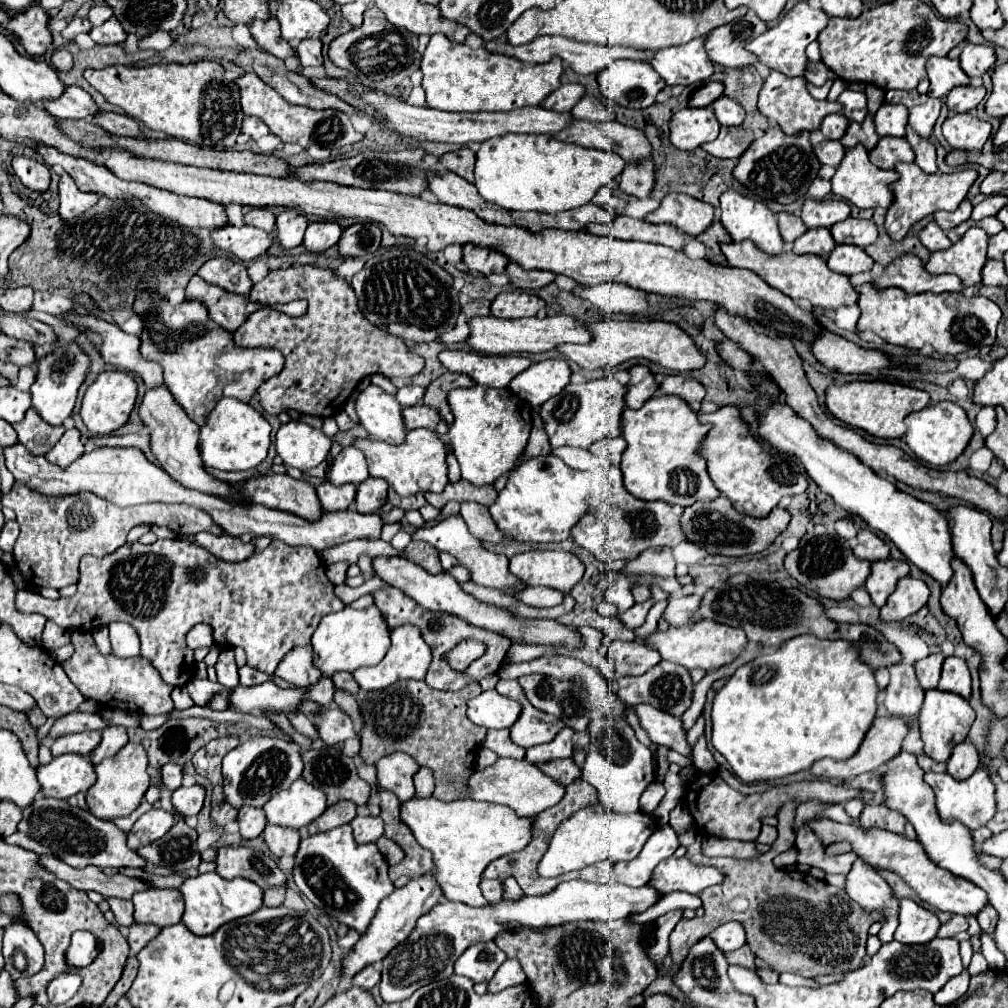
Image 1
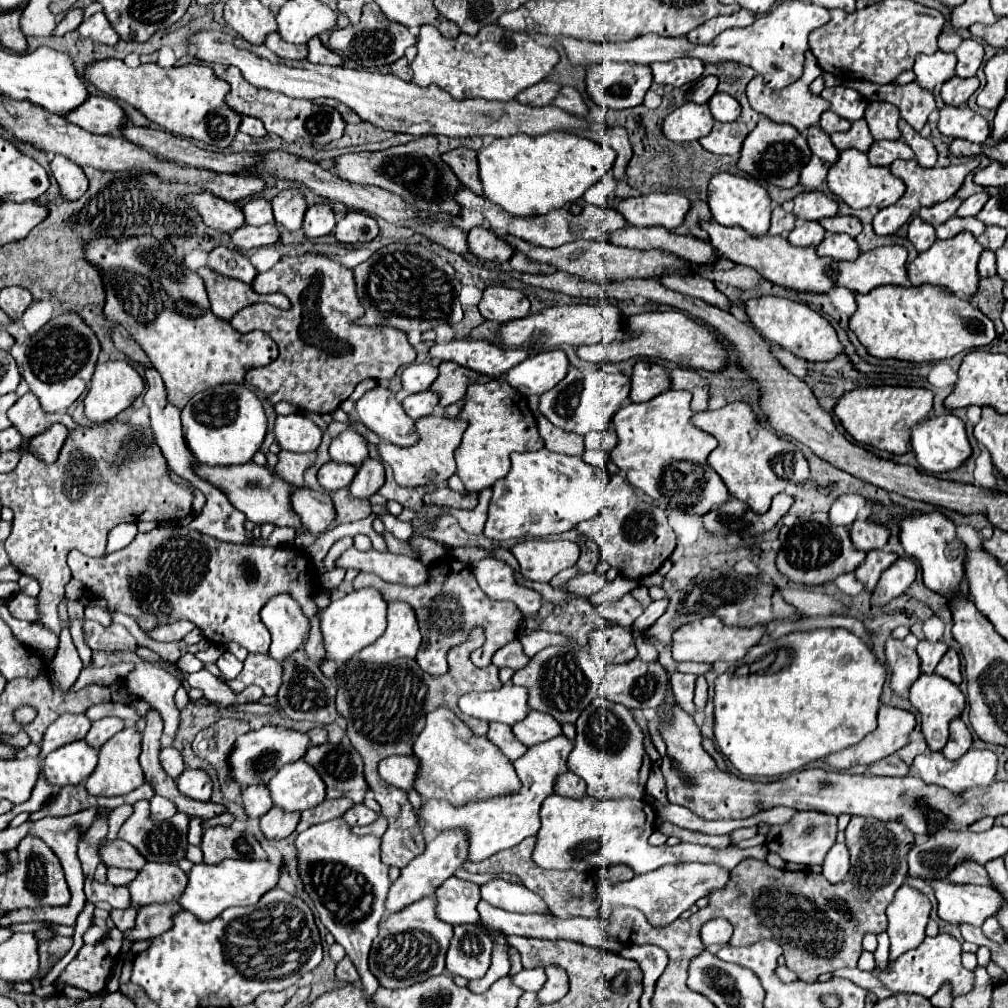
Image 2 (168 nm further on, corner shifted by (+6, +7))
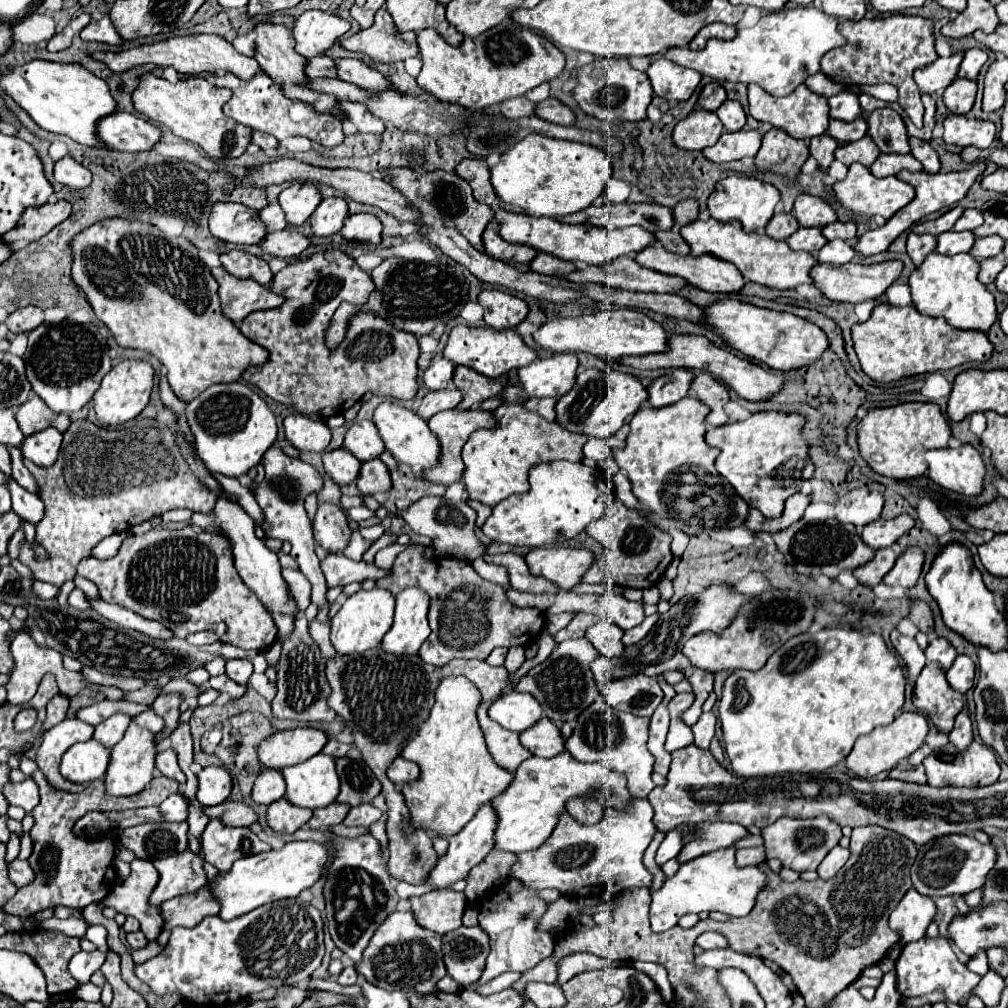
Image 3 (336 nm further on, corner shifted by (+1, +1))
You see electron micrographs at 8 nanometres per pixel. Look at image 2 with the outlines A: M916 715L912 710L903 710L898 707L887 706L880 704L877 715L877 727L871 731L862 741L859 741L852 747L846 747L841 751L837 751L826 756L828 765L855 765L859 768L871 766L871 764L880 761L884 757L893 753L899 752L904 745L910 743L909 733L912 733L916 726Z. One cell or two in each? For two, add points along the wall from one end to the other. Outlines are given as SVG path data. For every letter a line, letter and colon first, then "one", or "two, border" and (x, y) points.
A: one

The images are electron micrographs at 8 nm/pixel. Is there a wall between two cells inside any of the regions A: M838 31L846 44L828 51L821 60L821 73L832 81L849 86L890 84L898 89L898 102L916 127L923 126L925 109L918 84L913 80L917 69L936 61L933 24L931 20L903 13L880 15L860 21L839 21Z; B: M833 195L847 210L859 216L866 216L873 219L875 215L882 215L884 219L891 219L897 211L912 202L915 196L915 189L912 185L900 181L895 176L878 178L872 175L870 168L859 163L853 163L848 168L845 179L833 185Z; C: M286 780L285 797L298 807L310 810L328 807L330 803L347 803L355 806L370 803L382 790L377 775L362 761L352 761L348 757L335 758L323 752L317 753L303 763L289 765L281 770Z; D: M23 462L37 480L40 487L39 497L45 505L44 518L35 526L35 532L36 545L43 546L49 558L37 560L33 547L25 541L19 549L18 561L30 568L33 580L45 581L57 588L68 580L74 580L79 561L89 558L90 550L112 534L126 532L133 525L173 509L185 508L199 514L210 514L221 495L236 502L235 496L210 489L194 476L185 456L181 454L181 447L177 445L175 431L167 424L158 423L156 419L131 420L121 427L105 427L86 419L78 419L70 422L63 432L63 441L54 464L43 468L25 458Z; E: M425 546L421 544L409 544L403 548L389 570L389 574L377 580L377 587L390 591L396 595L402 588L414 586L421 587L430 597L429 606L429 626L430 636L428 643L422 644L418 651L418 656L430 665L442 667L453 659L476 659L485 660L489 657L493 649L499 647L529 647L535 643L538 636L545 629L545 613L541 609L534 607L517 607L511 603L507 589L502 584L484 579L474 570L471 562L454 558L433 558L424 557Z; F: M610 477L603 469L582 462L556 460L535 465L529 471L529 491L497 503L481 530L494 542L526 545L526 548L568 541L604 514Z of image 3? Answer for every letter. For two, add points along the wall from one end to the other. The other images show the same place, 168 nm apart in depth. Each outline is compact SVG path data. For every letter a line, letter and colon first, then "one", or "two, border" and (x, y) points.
A: one
B: one
C: two, border (336, 758), (335, 768), (340, 786), (335, 796), (335, 801)
D: one
E: one
F: one

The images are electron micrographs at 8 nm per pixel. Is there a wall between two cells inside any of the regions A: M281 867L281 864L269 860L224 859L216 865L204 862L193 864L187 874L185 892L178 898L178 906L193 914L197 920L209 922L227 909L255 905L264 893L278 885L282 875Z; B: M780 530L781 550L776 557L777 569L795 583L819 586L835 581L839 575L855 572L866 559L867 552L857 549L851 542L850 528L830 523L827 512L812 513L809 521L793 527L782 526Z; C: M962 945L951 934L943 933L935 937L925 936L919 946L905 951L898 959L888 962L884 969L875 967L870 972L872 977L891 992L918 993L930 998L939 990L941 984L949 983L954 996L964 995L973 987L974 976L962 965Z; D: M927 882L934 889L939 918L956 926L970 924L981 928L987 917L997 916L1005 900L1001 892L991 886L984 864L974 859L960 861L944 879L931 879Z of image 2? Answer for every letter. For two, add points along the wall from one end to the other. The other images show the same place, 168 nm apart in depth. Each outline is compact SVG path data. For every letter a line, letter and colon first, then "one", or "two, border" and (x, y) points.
A: one
B: one
C: one
D: two, border (946, 878), (959, 883), (990, 885)

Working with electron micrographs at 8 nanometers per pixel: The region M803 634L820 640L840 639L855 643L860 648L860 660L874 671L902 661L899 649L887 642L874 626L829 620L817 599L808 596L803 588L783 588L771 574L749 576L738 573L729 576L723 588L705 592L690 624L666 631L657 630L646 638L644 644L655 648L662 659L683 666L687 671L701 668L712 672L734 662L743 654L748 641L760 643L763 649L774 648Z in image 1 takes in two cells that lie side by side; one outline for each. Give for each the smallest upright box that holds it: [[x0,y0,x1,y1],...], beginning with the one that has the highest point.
[[692,573,902,671],[644,620,748,672]]

